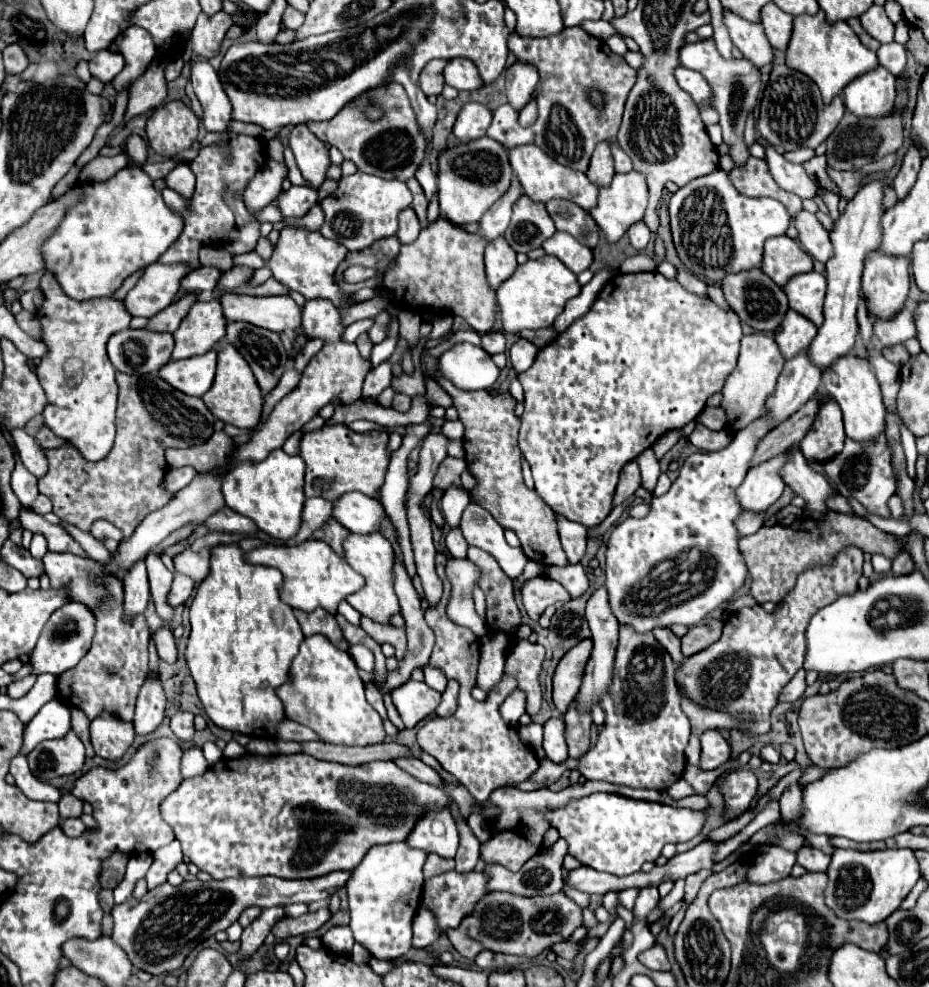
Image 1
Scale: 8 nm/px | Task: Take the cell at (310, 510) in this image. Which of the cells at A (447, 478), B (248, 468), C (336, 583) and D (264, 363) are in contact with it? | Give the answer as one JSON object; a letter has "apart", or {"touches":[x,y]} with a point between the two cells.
{"A":"apart","B":{"touches":[301,524]},"C":{"touches":[295,544]},"D":"apart"}

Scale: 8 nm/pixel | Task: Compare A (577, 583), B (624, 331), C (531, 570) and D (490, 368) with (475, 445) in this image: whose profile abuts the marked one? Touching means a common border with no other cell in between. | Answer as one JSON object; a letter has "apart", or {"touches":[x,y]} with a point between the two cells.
{"A":{"touches":[557,564]},"B":{"touches":[517,439]},"C":{"touches":[537,561]},"D":{"touches":[459,387]}}

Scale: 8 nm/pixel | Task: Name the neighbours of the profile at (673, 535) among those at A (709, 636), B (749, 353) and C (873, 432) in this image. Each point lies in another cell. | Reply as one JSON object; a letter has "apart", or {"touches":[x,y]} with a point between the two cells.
{"A":{"touches":[698,623]},"B":{"touches":[764,401]},"C":{"touches":[820,383]}}

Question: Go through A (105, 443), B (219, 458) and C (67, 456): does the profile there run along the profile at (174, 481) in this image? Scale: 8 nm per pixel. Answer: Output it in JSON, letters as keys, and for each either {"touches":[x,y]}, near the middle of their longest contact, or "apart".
{"A":"apart","B":{"touches":[184,466]},"C":{"touches":[162,488]}}

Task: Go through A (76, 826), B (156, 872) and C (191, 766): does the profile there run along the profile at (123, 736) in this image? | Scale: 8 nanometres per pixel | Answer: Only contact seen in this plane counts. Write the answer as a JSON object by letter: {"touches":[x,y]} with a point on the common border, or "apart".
{"A":"apart","B":"apart","C":"apart"}

